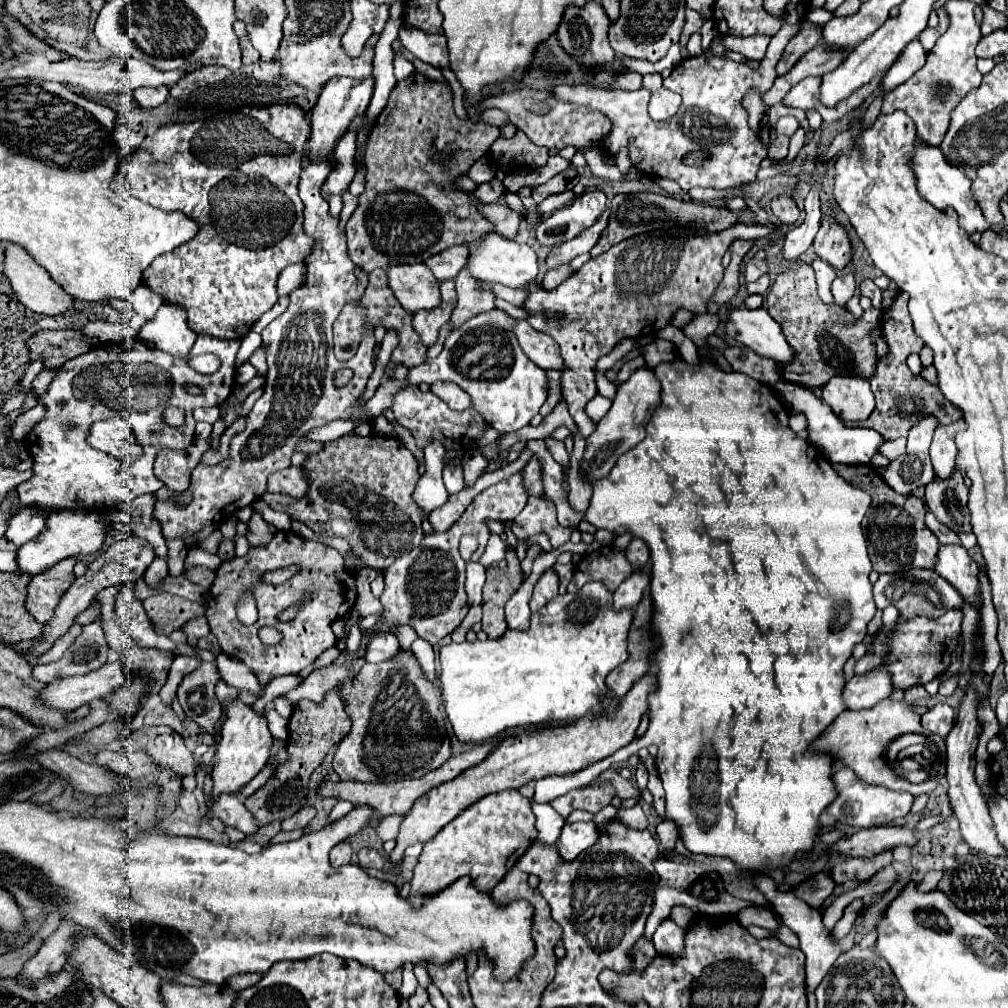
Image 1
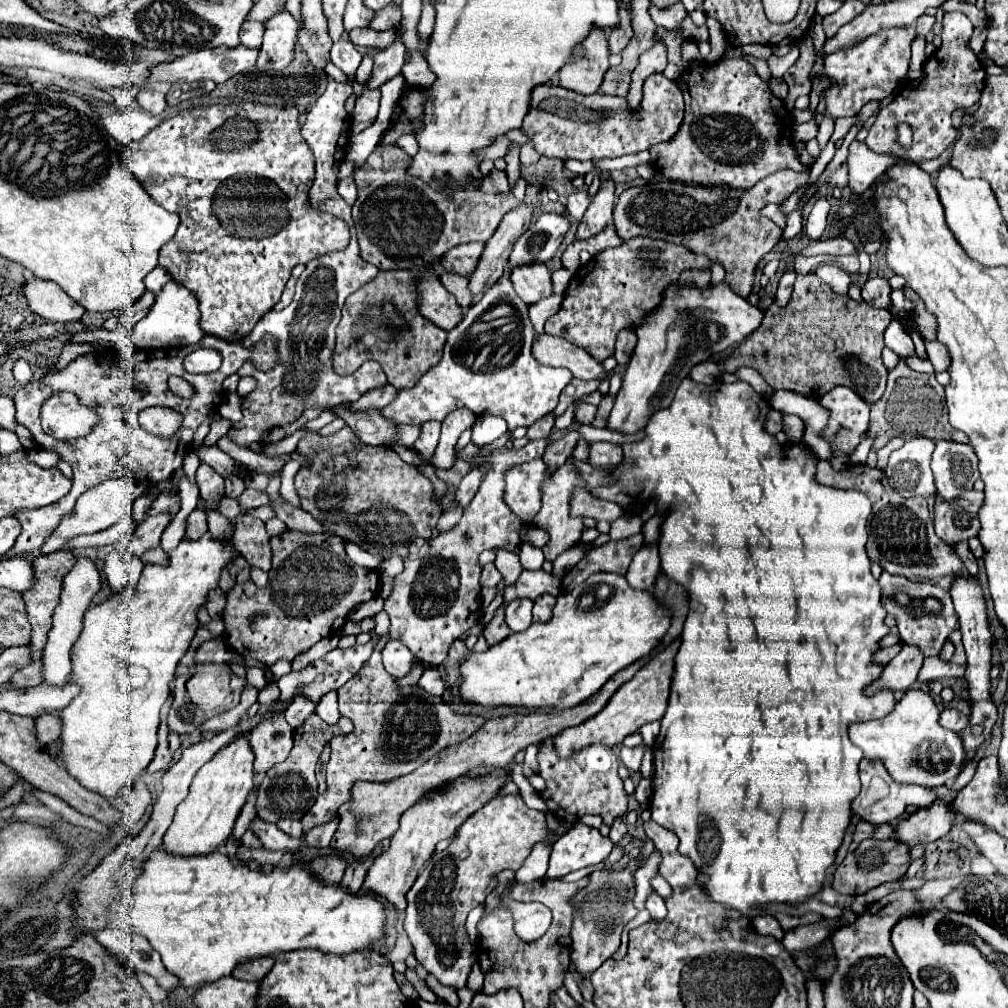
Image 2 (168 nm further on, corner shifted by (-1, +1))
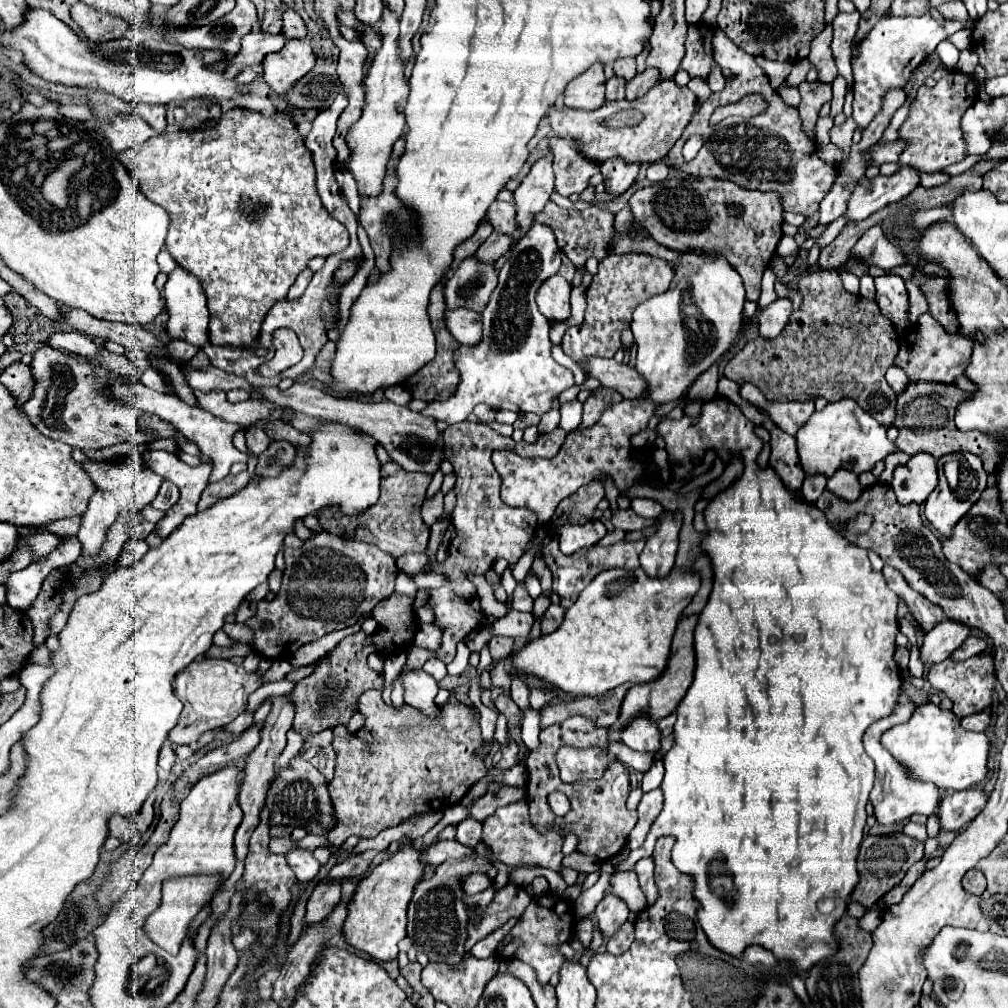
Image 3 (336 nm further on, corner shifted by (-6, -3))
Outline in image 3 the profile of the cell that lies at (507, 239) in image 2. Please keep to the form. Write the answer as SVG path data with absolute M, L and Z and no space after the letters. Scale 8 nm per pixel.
M548 151L532 165L528 177L514 191L520 233L526 233L526 229L534 221L534 213L542 211L552 191L554 191L554 171L552 171L552 151Z

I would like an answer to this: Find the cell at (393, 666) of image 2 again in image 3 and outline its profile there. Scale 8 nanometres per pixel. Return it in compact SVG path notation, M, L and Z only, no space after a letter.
M408 671L404 677L404 699L408 705L412 705L414 709L418 709L422 715L430 717L430 719L438 719L440 709L434 703L434 697L438 693L438 685L436 681L424 673L424 671Z

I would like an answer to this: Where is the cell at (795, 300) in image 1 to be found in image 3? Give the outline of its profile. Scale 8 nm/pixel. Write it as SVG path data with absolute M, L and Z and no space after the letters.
M810 271L798 279L798 289L804 297L802 307L790 315L788 325L776 339L754 339L738 351L724 367L724 377L742 385L756 385L770 401L806 401L824 397L828 401L854 399L878 423L892 425L896 417L896 393L886 383L886 369L898 353L898 335L892 321L880 313L880 307L860 295L850 295L836 271Z

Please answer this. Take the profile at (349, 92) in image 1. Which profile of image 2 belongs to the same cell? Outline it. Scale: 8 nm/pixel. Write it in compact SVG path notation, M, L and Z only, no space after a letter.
M397 37L397 41L383 49L379 55L375 55L375 67L371 71L369 81L365 83L367 89L379 89L385 81L389 81L391 77L395 77L397 73L401 73L403 67L403 59L405 59L405 47L401 43L401 39Z

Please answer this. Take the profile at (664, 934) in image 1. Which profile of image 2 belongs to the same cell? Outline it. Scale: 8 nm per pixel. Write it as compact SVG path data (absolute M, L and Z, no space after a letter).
M653 893L649 899L647 899L647 909L651 913L651 917L655 917L657 921L663 921L667 917L667 907L665 907L665 899L659 897L657 893Z

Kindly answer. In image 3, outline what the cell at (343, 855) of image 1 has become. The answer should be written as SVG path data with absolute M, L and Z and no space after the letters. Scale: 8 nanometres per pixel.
M320 883L318 887L314 887L308 899L304 923L314 925L324 921L338 903L340 903L340 883Z

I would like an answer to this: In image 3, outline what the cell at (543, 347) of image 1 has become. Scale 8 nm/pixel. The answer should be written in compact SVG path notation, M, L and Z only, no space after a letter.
M586 359L586 371L596 377L602 387L616 389L626 399L640 399L646 395L644 377L626 363L616 363L614 359Z

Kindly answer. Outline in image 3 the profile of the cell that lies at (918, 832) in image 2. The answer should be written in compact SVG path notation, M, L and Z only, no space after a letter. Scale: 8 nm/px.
M980 787L956 791L952 797L944 797L938 805L940 827L948 831L960 831L984 809L988 797L990 793Z

